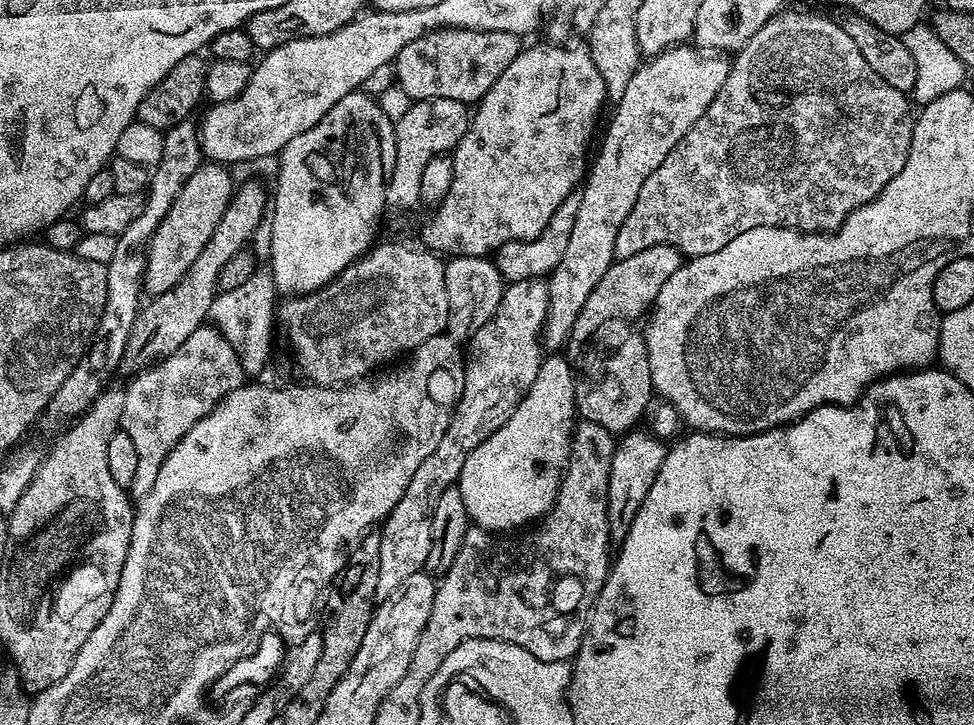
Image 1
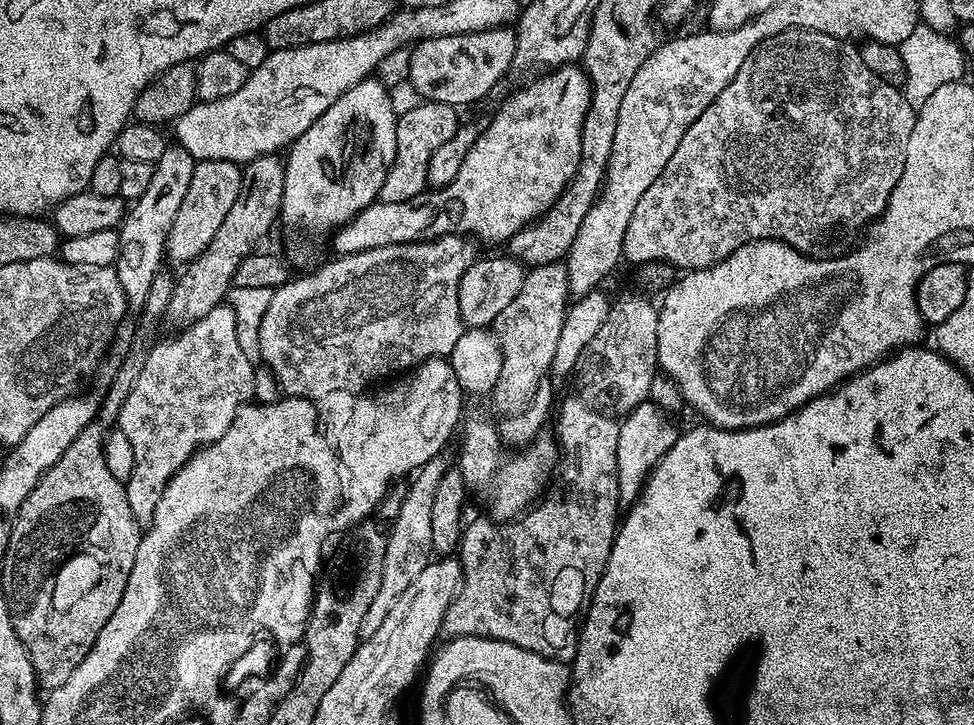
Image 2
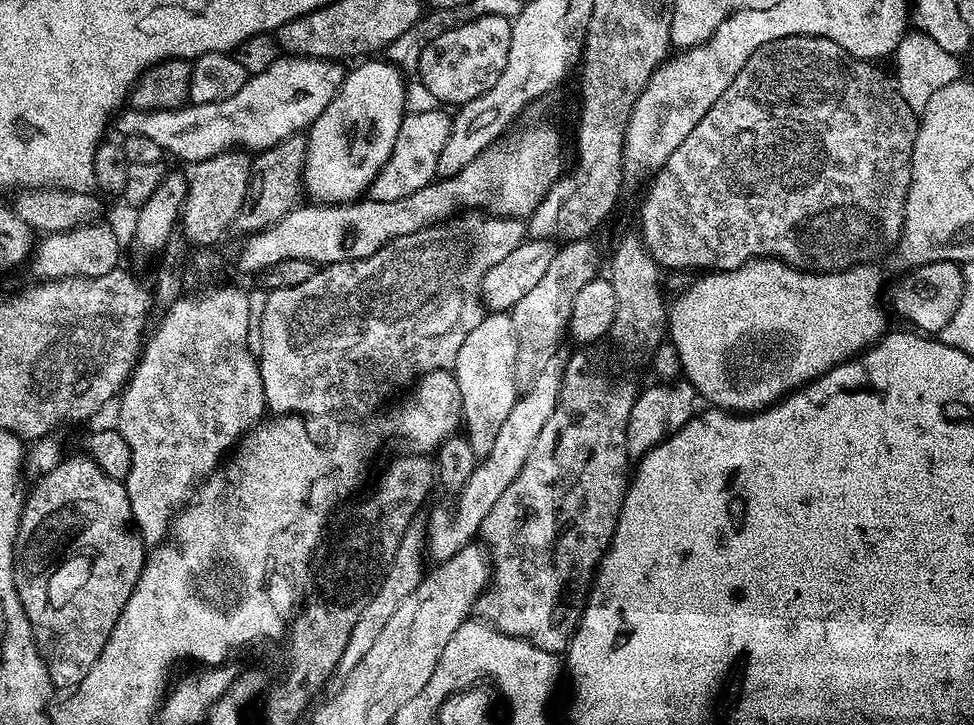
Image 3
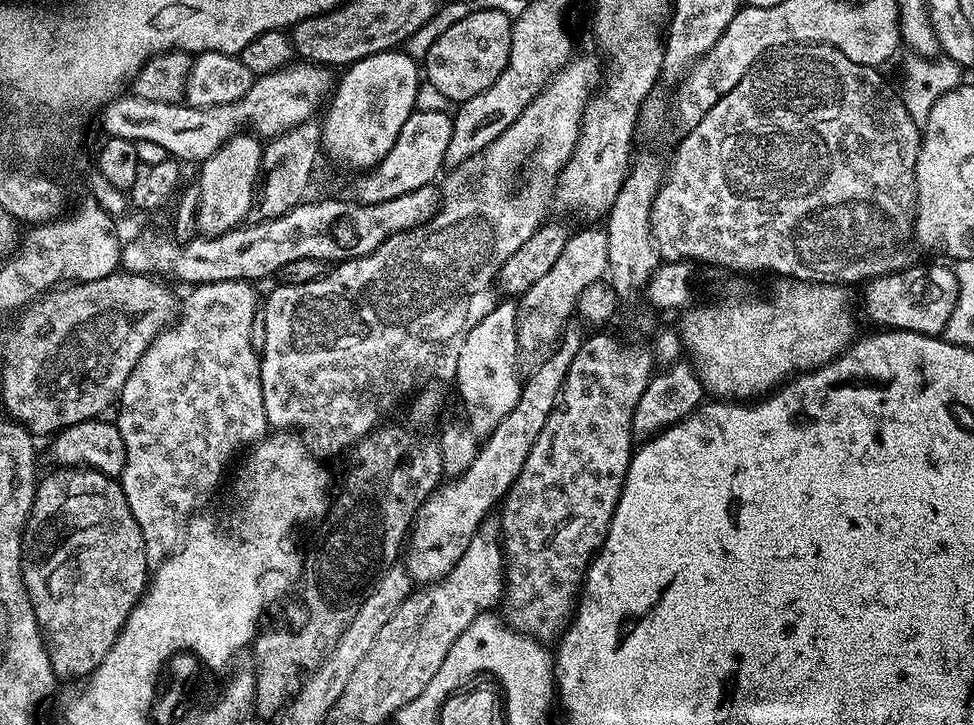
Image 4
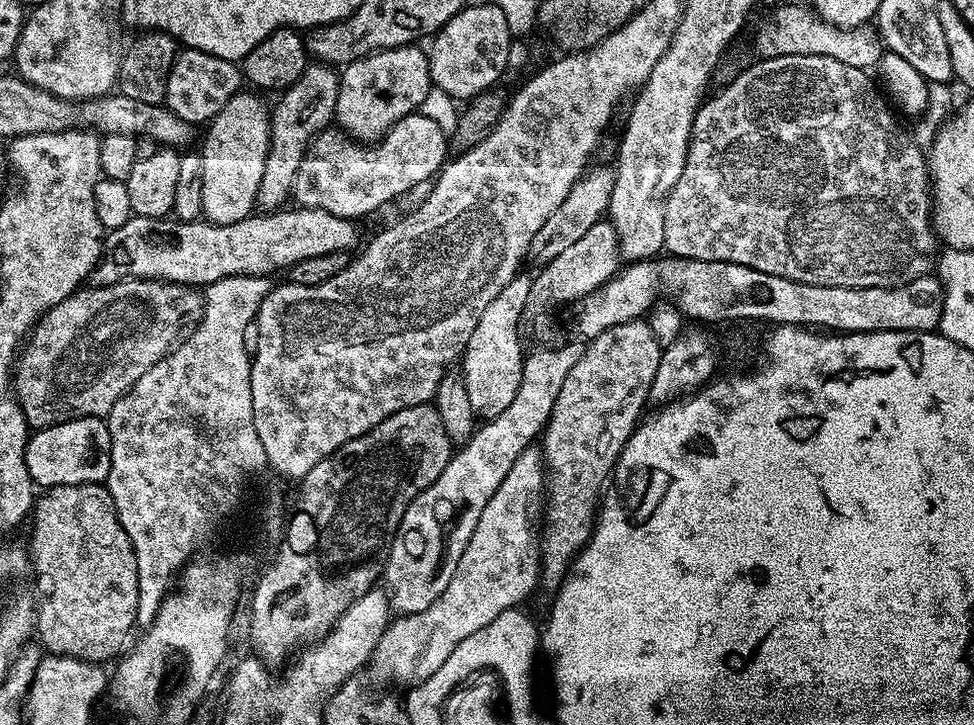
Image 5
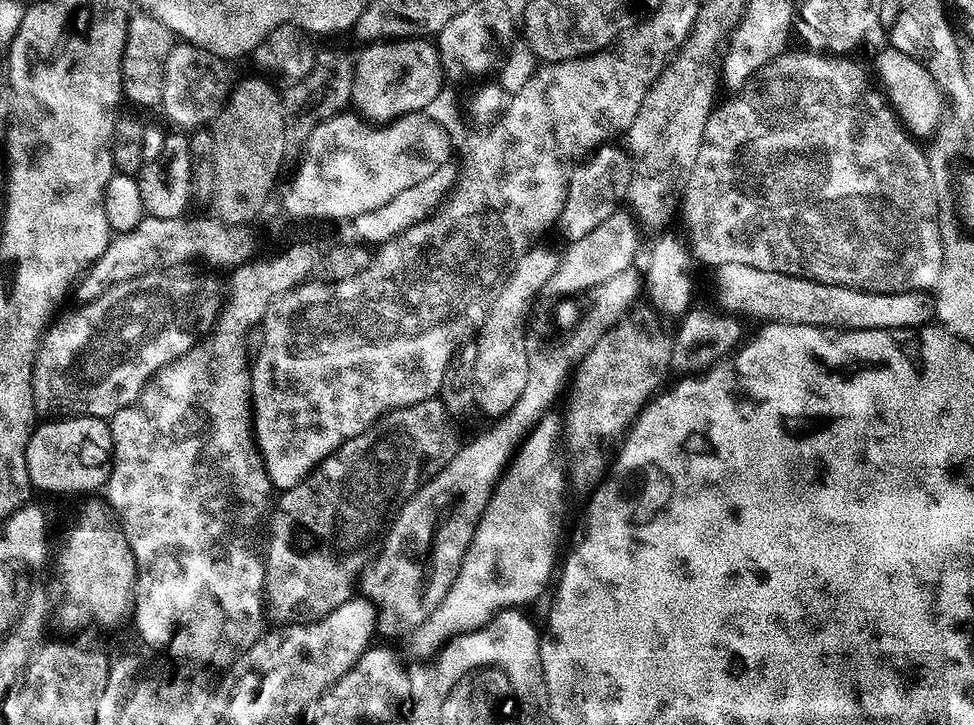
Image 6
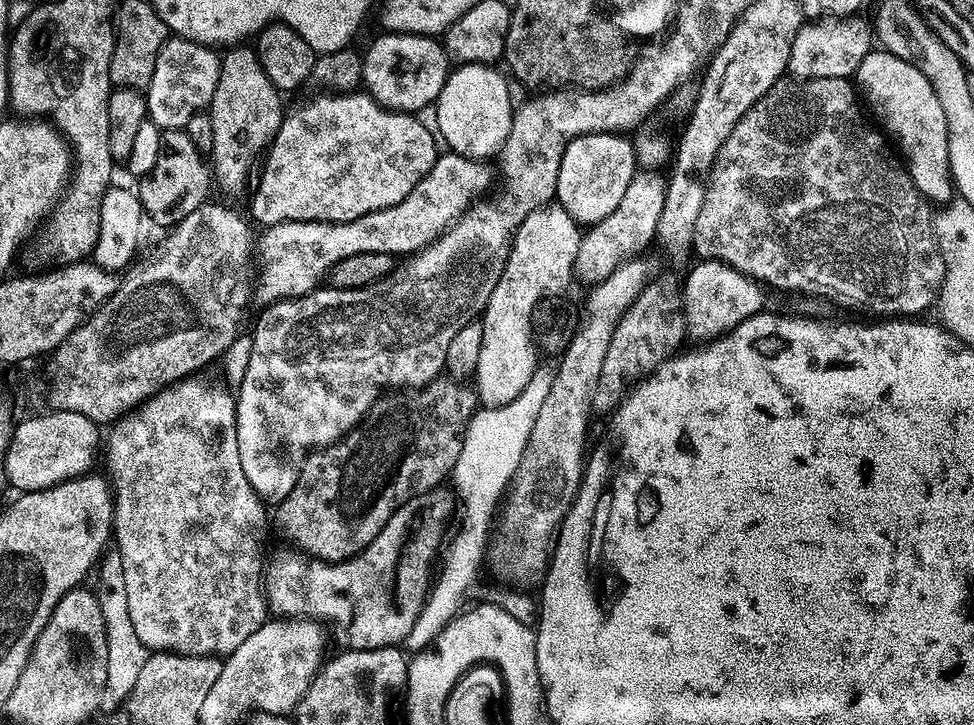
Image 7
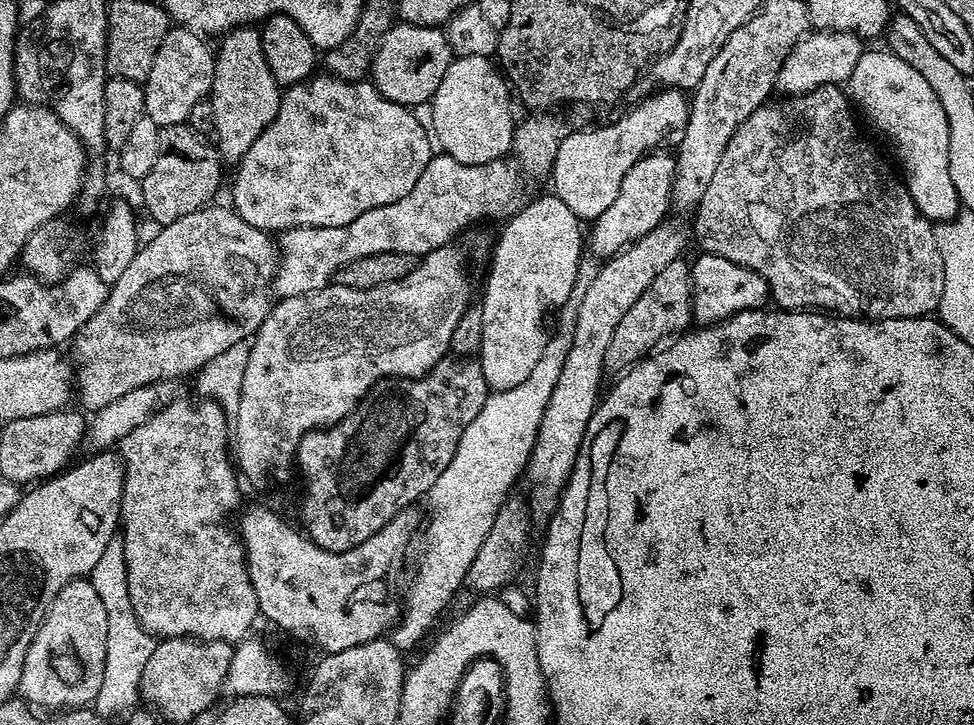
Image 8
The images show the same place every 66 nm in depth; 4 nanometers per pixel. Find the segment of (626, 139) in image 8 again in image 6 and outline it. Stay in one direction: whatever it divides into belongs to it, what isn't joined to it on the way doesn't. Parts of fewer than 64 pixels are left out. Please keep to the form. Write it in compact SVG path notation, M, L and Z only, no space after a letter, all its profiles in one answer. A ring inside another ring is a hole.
M601 146L595 149L587 159L580 162L585 162L585 164L577 163L569 171L568 189L558 221L558 227L564 231L565 241L571 242L578 238L586 238L590 230L602 226L602 222L606 222L606 218L610 218L610 214L618 210L619 204L616 203L627 193L628 183L632 177L628 153L623 147L612 147L616 146Z

